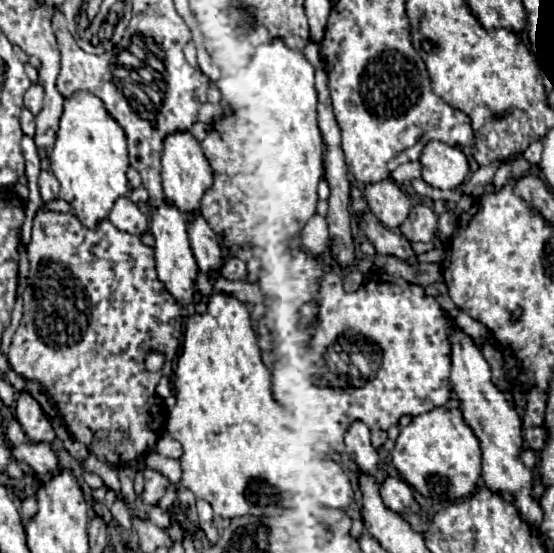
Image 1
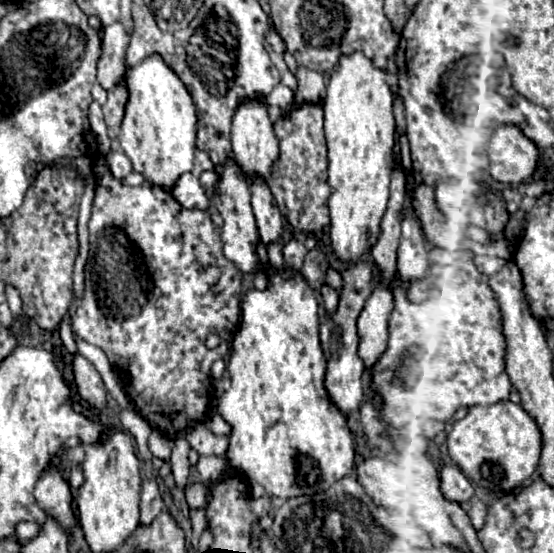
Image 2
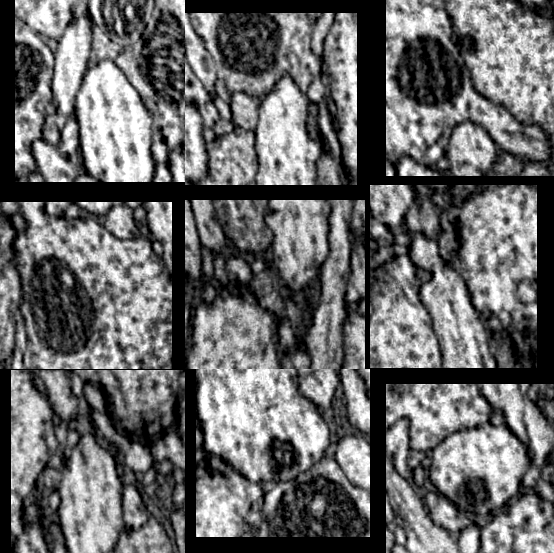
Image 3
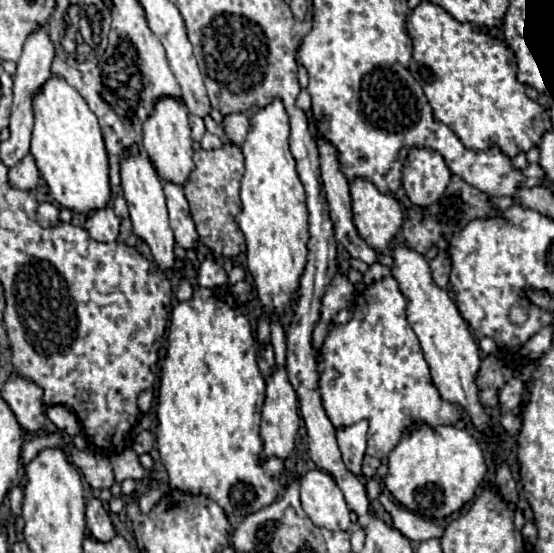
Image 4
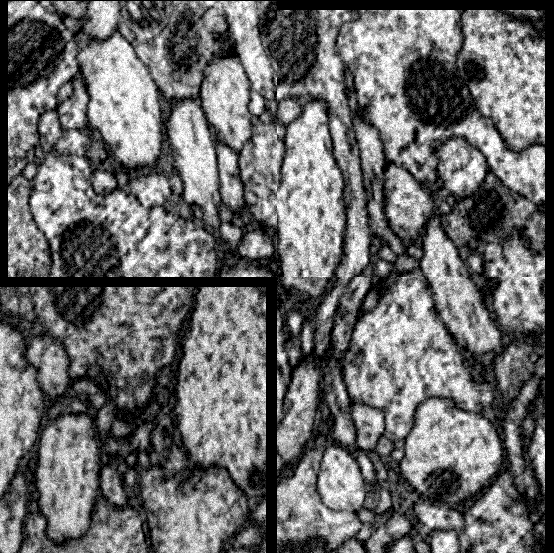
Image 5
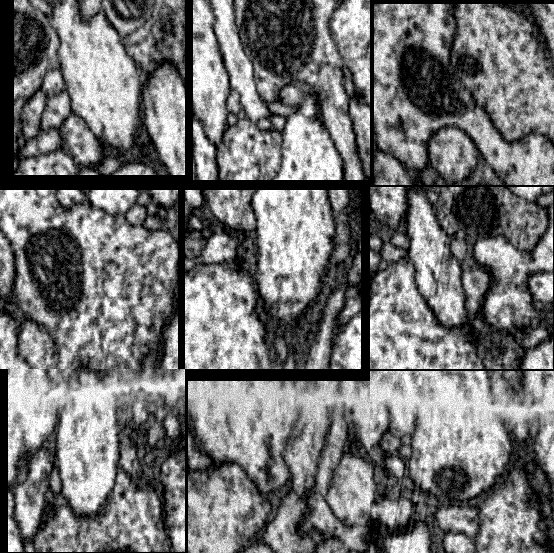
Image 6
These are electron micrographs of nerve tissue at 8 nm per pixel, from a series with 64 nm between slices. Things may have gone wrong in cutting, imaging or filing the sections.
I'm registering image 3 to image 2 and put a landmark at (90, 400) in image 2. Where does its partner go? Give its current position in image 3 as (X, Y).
(66, 423)

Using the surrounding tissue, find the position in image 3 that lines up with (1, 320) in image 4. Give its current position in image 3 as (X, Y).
(14, 312)

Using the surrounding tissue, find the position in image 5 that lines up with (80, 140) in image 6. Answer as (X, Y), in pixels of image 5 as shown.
(94, 146)

